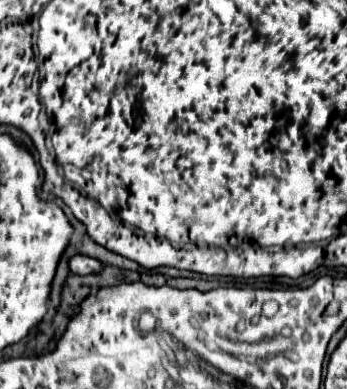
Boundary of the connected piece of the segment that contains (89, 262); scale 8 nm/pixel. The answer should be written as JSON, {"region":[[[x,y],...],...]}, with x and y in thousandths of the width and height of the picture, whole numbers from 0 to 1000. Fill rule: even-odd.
{"region":[[[216,656],[199,671],[205,702],[216,707],[262,707],[262,702],[291,702],[297,681],[285,671],[268,671],[268,661],[245,661],[245,656]]]}

